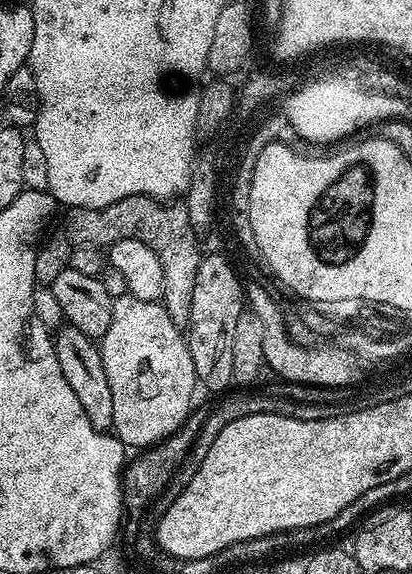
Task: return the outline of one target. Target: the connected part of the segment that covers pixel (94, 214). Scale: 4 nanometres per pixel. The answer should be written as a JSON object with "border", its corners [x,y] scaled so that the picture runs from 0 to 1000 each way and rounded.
{"border":[[[311,340],[240,364],[163,362],[150,406],[170,418],[172,429],[257,430],[291,416],[340,416],[340,423],[369,430],[369,437],[379,437],[379,451],[388,451],[388,467],[398,472],[388,530],[408,542],[417,563],[427,563],[432,573],[449,575],[461,564],[466,500],[476,500],[476,472],[490,453],[473,446],[461,394],[454,392],[451,373],[442,371],[442,364],[393,364],[393,357],[374,357],[374,350],[345,350],[347,343],[350,340]]]}

